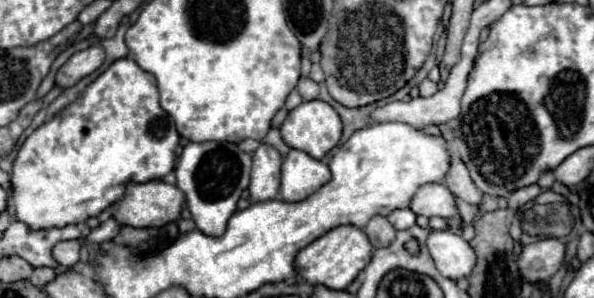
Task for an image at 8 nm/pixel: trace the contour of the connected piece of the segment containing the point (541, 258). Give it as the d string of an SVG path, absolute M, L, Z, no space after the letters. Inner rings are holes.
M545 238L523 248L519 256L519 272L529 282L549 280L563 264L565 244L557 238Z

